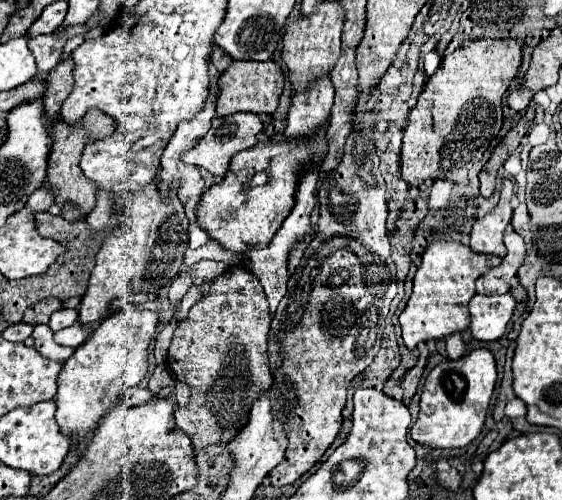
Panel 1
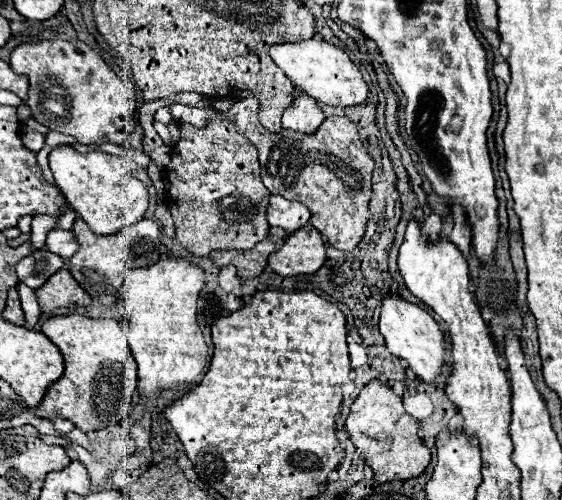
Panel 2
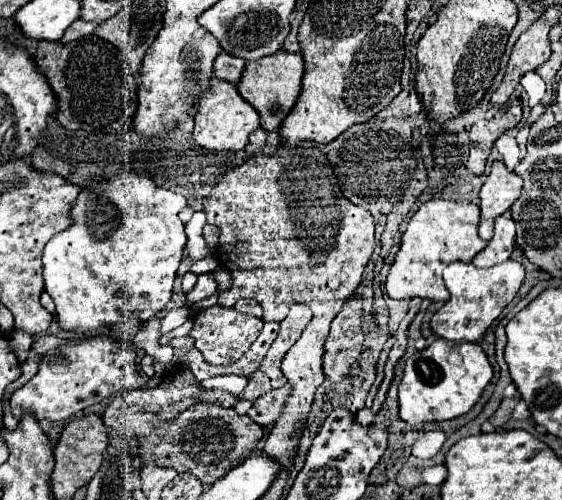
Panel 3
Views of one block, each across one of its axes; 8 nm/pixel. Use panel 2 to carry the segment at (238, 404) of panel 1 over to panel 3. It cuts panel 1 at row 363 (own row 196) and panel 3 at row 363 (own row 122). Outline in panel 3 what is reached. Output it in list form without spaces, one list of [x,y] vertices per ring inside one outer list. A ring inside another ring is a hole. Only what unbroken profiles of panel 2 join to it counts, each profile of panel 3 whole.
[[[214,304],[206,310],[198,310],[198,314],[192,316],[194,328],[190,330],[190,336],[196,338],[196,350],[202,352],[204,360],[208,364],[234,364],[238,358],[242,358],[242,352],[248,350],[248,346],[258,338],[264,322],[256,316],[242,314],[234,308],[222,308],[220,304]]]

